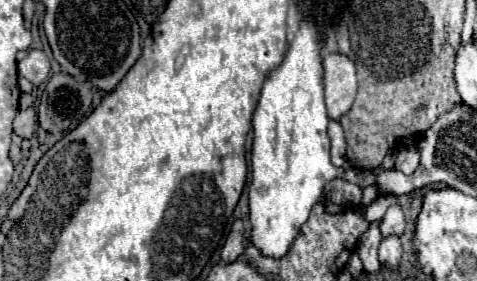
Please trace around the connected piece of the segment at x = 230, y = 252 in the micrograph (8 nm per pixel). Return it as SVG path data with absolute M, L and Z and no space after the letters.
M236 220L232 224L232 230L224 242L224 248L222 248L222 260L224 262L234 262L246 248L246 230L244 230L244 222L242 220Z

